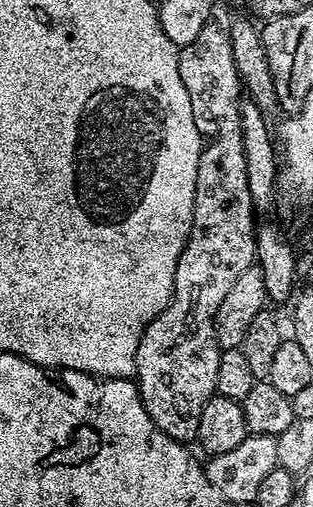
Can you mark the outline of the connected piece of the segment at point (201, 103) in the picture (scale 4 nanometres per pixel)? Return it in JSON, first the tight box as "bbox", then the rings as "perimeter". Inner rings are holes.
{"bbox":[134,24,256,444],"perimeter":[[[207,24],[200,32],[200,36],[196,36],[196,40],[192,40],[192,44],[188,44],[179,49],[178,67],[180,68],[180,80],[184,80],[184,88],[188,88],[188,100],[192,100],[192,120],[196,120],[196,128],[202,134],[203,139],[208,141],[202,147],[200,164],[196,172],[194,219],[190,225],[190,236],[186,239],[186,247],[183,248],[180,260],[176,264],[174,296],[170,300],[170,305],[164,308],[164,312],[160,312],[156,315],[144,328],[144,336],[140,336],[140,348],[136,352],[134,369],[136,371],[138,395],[142,398],[142,403],[148,412],[148,416],[152,420],[152,424],[156,424],[156,428],[160,428],[160,432],[164,432],[172,440],[176,440],[183,444],[190,444],[190,442],[193,443],[198,436],[198,425],[200,424],[202,405],[205,404],[208,399],[213,398],[216,393],[216,371],[220,368],[222,350],[219,347],[218,341],[212,337],[212,320],[216,316],[216,312],[220,308],[224,296],[228,296],[228,292],[232,292],[232,284],[236,284],[236,280],[239,276],[246,270],[251,269],[256,262],[256,221],[254,222],[254,218],[256,219],[256,211],[254,202],[251,200],[250,193],[248,192],[246,165],[244,164],[244,144],[241,138],[241,116],[239,114],[239,103],[242,90],[238,73],[234,69],[232,44],[230,43],[227,31],[225,29],[218,29],[213,24]]]}

